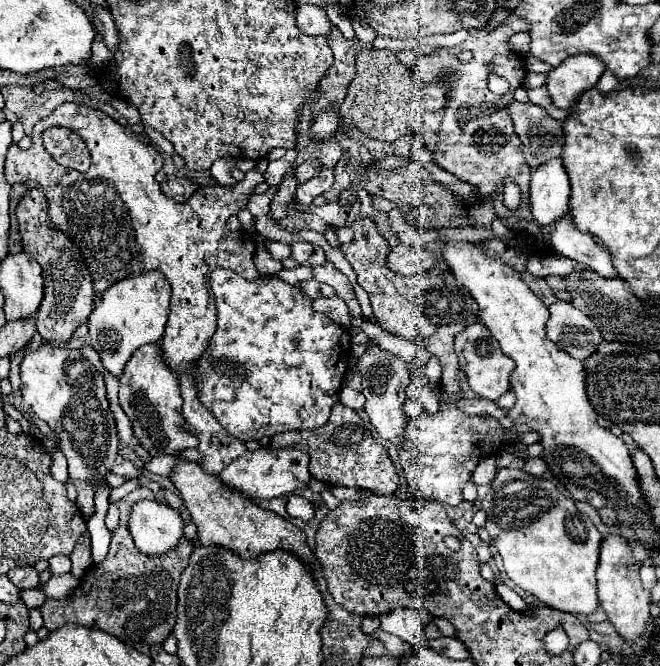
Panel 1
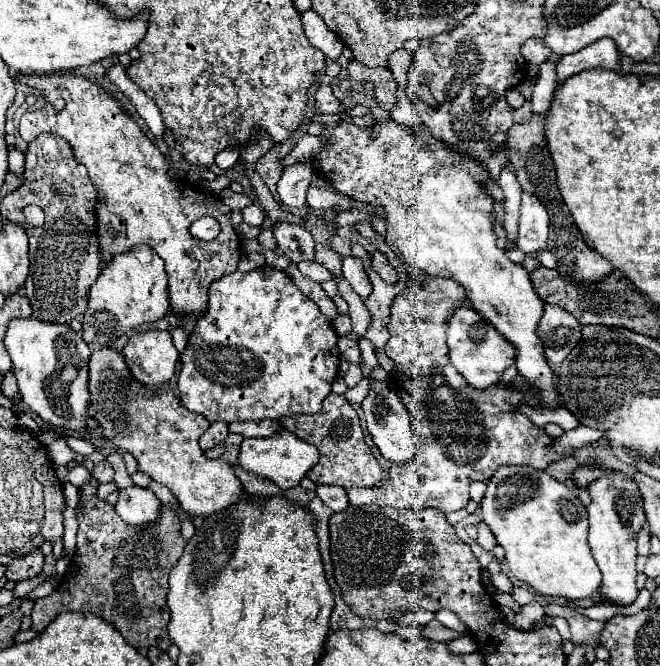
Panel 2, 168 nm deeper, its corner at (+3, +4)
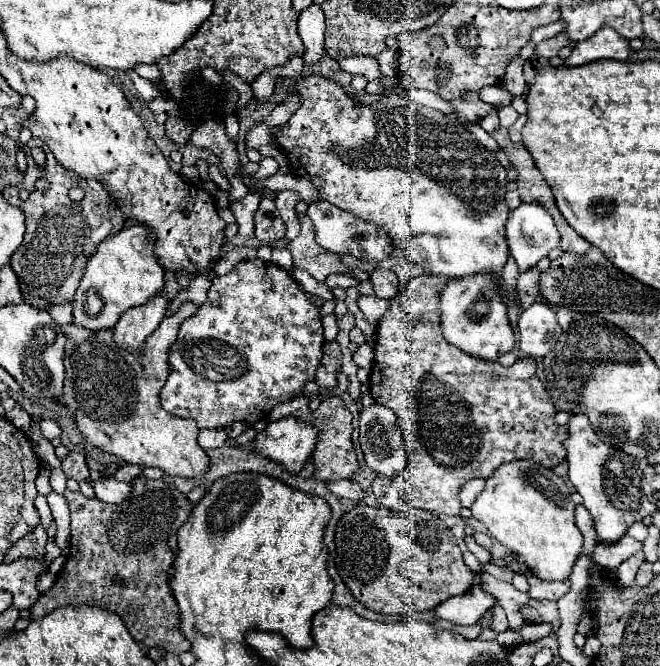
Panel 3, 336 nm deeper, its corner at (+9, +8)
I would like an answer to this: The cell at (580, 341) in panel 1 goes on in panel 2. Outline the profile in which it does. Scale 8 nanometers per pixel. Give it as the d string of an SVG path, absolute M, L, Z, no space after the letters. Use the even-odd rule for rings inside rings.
M544 306L544 316L536 332L544 344L544 356L550 364L560 364L570 354L580 340L580 328L582 324L566 310L560 310L560 306Z

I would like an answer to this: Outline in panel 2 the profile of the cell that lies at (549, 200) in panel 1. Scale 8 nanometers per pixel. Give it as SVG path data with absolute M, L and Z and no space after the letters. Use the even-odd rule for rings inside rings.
M524 192L522 206L520 206L520 218L518 218L516 246L524 254L538 254L546 250L548 230L550 230L550 216L544 204L536 196Z

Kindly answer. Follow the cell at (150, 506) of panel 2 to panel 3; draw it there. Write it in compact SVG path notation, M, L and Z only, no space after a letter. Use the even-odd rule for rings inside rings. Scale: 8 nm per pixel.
M110 476L96 480L92 486L96 490L96 498L106 502L106 504L122 504L132 494L132 484L118 482Z

